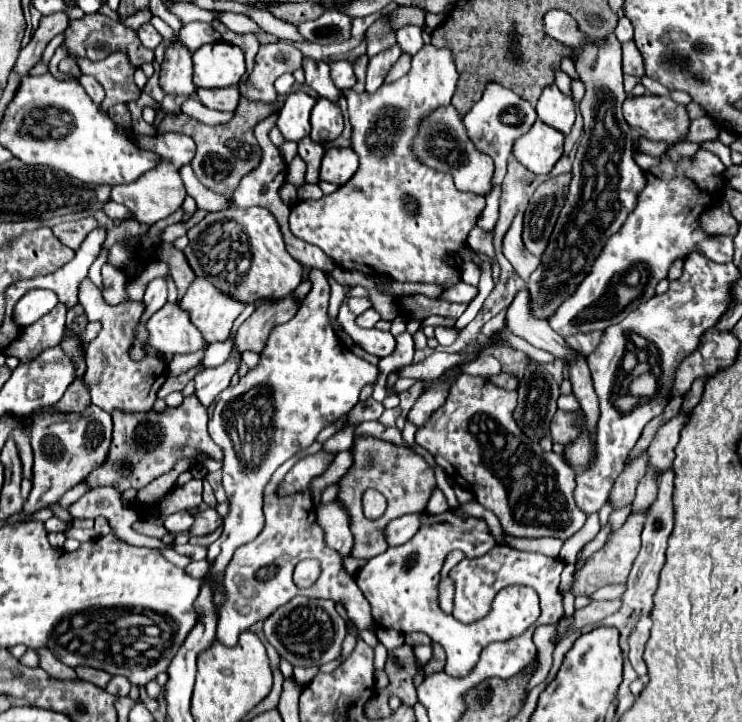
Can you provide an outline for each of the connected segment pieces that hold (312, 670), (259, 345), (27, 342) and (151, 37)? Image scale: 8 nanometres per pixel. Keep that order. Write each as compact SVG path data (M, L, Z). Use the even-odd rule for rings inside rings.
M316 666L308 668L294 667L293 669L293 675L301 687L307 685L318 672L319 669Z
M291 297L275 301L275 303L259 303L257 311L237 331L237 341L235 341L237 351L259 353L265 347L271 329L293 319L297 309L299 305Z
M57 303L53 311L43 315L37 323L25 327L21 335L3 351L3 355L19 359L19 363L29 363L45 349L59 345L65 331L65 315L67 307Z
M151 23L141 25L141 27L137 29L137 35L139 35L141 43L143 43L147 49L155 49L155 47L163 41L163 37L157 33L157 29L155 29Z

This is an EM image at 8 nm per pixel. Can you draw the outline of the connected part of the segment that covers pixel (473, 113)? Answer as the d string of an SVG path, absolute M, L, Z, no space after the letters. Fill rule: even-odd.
M489 83L483 91L483 97L473 105L473 109L463 117L463 125L467 129L469 139L473 141L473 145L489 155L495 161L495 179L493 185L501 183L507 171L507 159L513 151L513 143L515 139L519 139L521 135L525 135L525 131L529 131L533 127L533 123L537 121L537 113L535 113L535 105L529 103L527 99L519 97L517 93L513 93L511 89L499 85L499 83Z

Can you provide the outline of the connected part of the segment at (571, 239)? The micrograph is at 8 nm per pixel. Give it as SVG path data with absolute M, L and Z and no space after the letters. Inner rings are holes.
M549 9L543 15L543 31L573 51L577 75L585 85L585 97L579 103L585 121L585 135L573 161L569 195L559 213L549 245L541 257L541 265L545 269L537 269L527 281L535 315L547 319L591 271L591 265L595 263L607 239L619 231L629 213L635 209L637 197L643 191L647 179L645 171L633 159L633 133L621 113L627 93L623 91L621 43L615 33L603 37L603 43L601 39L591 43L591 37L579 29L577 21L561 9Z

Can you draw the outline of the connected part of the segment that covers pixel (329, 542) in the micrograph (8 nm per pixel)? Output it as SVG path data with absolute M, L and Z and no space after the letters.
M341 501L331 503L319 503L317 505L317 523L323 529L325 545L339 551L341 555L349 555L353 547L353 535L351 535L351 519L347 509L341 505Z

